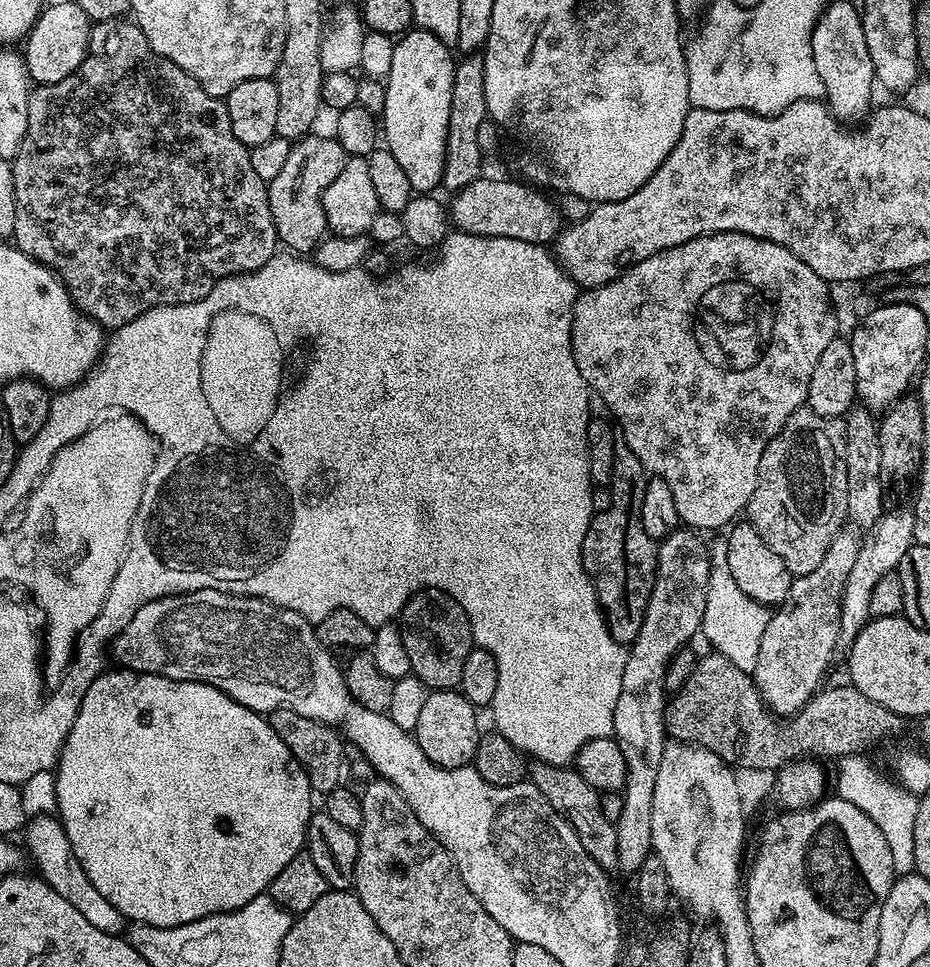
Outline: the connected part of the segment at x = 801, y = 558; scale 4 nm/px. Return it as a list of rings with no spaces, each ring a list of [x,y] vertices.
[[[807,406],[799,408],[790,414],[758,462],[758,482],[750,494],[746,520],[762,534],[762,542],[786,562],[793,577],[810,574],[819,566],[830,542],[849,519],[845,427],[843,419],[814,414]]]

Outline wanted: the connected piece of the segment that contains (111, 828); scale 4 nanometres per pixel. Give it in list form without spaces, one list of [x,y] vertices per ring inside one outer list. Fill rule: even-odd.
[[[105,670],[101,672],[98,679],[90,682],[90,686],[78,706],[78,718],[74,718],[74,726],[70,726],[70,734],[64,740],[64,749],[60,751],[58,767],[54,772],[57,786],[55,811],[58,813],[60,823],[64,825],[66,838],[70,838],[70,846],[74,850],[74,858],[78,858],[78,862],[82,862],[82,870],[86,870],[86,878],[94,886],[94,890],[98,890],[98,894],[102,894],[102,898],[106,898],[106,902],[110,902],[110,906],[117,908],[124,915],[125,921],[149,924],[155,928],[173,928],[174,926],[182,926],[190,922],[198,922],[202,918],[213,916],[219,912],[232,912],[236,908],[246,906],[246,902],[250,902],[255,896],[265,895],[270,885],[274,882],[274,878],[278,878],[278,874],[282,874],[282,869],[286,866],[286,862],[290,862],[290,858],[297,856],[306,844],[308,823],[314,811],[314,805],[312,805],[314,793],[310,782],[306,778],[306,770],[302,770],[302,766],[294,758],[294,754],[290,754],[286,742],[282,742],[282,738],[278,738],[278,734],[274,734],[274,730],[270,730],[267,719],[261,713],[250,710],[238,702],[234,702],[234,698],[230,698],[222,690],[202,682],[175,680],[174,678],[166,678],[158,674],[150,674],[149,672],[115,671]]]

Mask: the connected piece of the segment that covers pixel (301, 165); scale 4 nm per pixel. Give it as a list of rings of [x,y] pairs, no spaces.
[[[316,135],[301,136],[295,141],[290,158],[286,158],[278,178],[267,181],[270,214],[274,218],[277,241],[296,254],[311,253],[328,232],[326,214],[320,199],[326,186],[338,178],[338,170],[342,170],[346,159],[344,148],[336,141],[335,135]]]

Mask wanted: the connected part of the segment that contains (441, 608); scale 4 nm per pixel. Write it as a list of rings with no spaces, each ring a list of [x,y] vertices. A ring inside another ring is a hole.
[[[429,588],[423,592],[416,592],[410,597],[398,620],[402,625],[399,631],[402,642],[405,643],[411,675],[417,676],[425,684],[425,689],[428,690],[455,689],[462,678],[462,666],[466,666],[466,658],[474,647],[472,627],[459,602],[450,598],[445,592],[439,592],[436,588]]]

